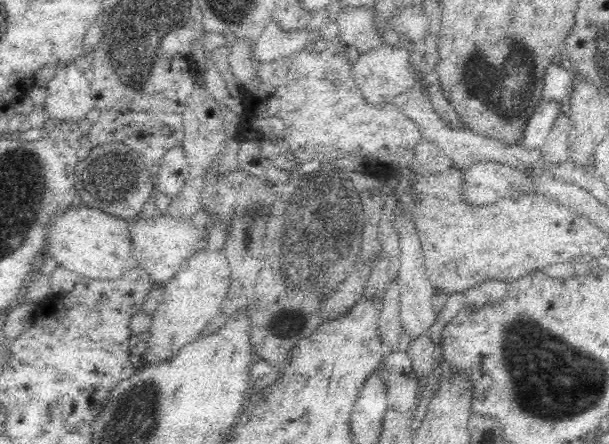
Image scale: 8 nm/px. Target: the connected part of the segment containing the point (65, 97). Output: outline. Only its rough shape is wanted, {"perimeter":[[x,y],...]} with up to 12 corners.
{"perimeter":[[74,62],[58,65],[42,104],[48,118],[76,121],[94,108]]}

